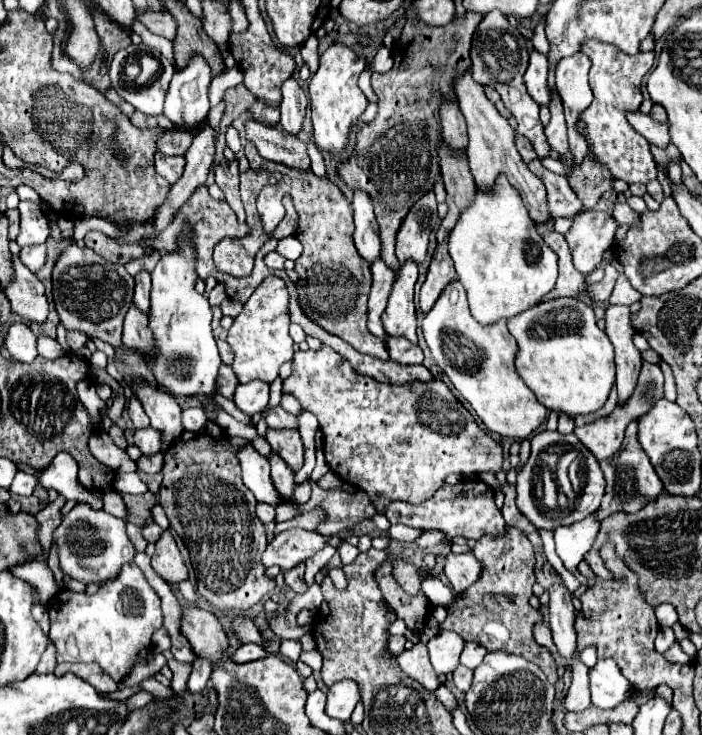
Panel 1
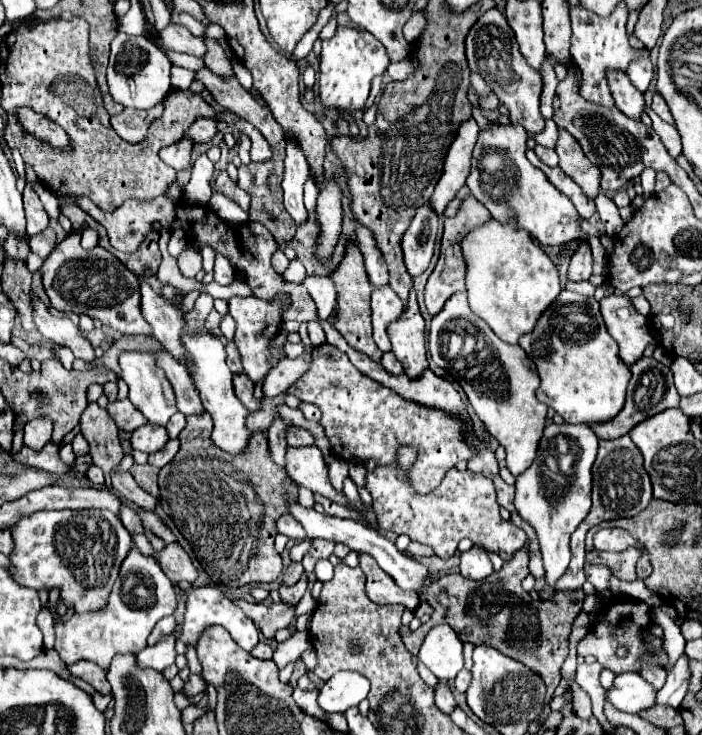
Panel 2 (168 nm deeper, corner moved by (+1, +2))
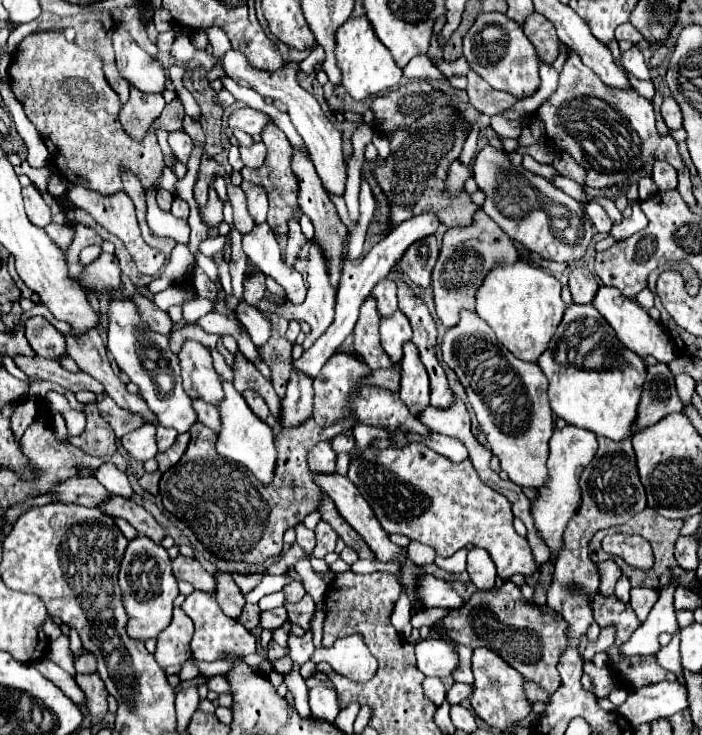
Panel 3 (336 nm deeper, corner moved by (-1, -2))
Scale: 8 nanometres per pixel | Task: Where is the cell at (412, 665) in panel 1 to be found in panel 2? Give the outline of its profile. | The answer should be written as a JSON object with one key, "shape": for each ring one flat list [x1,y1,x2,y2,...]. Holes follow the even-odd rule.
{"shape":[[441,683,435,687,435,703,437,703,437,707,439,707,445,715,449,715,449,713,457,707,451,689,449,689,447,685,441,685]]}

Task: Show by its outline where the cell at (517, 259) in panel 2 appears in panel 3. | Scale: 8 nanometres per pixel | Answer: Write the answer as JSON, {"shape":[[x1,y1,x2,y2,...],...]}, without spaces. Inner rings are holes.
{"shape":[[517,259,513,265,499,263,485,275,483,285,475,293,475,311,495,331,499,343,503,343,517,359,537,361,549,345,565,311,559,291,561,283,531,261]]}

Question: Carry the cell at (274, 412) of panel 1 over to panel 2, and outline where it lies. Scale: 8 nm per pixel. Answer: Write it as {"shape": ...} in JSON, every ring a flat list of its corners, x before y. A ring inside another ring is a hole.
{"shape":[[291,427,289,435,287,435,287,443,289,447,305,447,305,445,315,445,315,437,301,429,301,427]]}

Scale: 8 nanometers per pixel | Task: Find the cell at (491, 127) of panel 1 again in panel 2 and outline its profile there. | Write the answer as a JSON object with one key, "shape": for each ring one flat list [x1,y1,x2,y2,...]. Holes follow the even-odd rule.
{"shape":[[495,125,487,131,481,131,473,149,471,175,467,179,471,195,489,209,493,219,499,223,509,223,515,219,517,229,529,231,529,235,545,247,559,247,569,241,585,239,587,235,581,229,579,213,571,199,555,189,541,169,527,161,525,133,527,131,523,127,513,125],[507,161,511,167,507,167]]}

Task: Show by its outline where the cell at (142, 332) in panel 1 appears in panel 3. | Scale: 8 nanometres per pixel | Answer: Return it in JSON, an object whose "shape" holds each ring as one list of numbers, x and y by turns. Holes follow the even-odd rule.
{"shape":[[193,399,191,403,193,403,193,407,195,407,197,419,199,419,203,425,211,427,215,433,219,433,219,425,221,425,221,421,219,421,219,409,217,409,217,407,211,407,211,403,203,403,201,399]]}

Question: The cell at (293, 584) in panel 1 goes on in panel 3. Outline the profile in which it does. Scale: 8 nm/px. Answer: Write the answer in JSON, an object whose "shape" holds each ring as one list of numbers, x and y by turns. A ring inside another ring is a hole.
{"shape":[[305,595,299,603,285,603,285,609,287,609,287,617,291,623,301,625,305,631,309,629,309,621,315,613,315,603,311,595]]}

